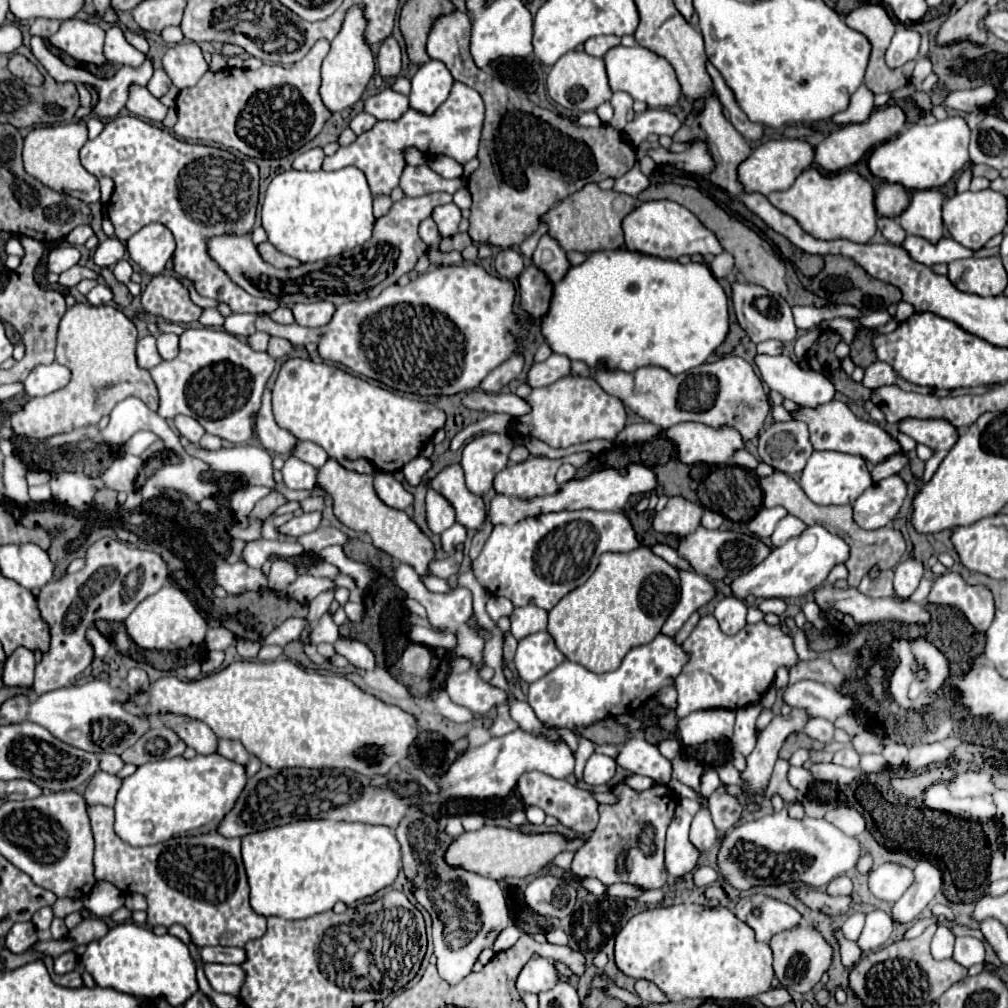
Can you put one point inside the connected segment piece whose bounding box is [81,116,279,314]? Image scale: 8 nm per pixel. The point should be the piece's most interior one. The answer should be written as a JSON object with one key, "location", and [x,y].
{"location":[198,192]}

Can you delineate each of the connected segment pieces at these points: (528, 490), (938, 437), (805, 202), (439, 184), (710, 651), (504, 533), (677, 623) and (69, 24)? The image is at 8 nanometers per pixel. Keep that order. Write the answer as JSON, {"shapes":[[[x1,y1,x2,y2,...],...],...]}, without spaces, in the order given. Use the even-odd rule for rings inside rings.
{"shapes":[[[537,456,525,462,507,466,495,476,495,492,515,496,521,500,531,500,535,496,555,494,559,490,555,482,555,460]],[[907,418,899,424,899,430,907,436,911,436,915,442,925,444,933,450,931,460,925,466,925,476,923,482,931,480,935,468,941,464,943,456,953,448,953,444,959,438,959,428,955,428,947,420,915,420]],[[809,168,803,172,789,190,771,192,769,202,777,206,781,212,787,212,803,224,805,232,821,240,835,240,845,238,851,242,865,244,873,238,877,226,877,212,875,212,875,194,871,184,853,170,839,172,833,176,823,176,817,168]],[[427,164,405,166,401,174,401,188,405,196,425,196,431,192,441,192,441,190,455,194,459,188,463,188,463,184,465,184,463,176,447,180,439,176,437,172,433,172]],[[713,614,701,616,689,638,683,642,683,650,689,654,689,660,673,680,673,688,677,690,677,718,689,716,695,710,739,710,757,704,773,684,777,668,785,666,789,670,799,662,793,638,783,632,781,624,771,626,761,620,757,624,747,624,735,636,727,636,721,632]],[[561,510,561,512,541,512,537,516,527,516,513,526,493,526,481,554,473,560,473,572,477,580,495,596,505,596,513,606,535,604,543,610,551,610,565,594,581,586,595,570,599,556,603,552,631,552,639,548,635,530,623,512,607,510]],[[677,570,677,572,679,572,683,592,681,592,681,600,679,600,677,608,669,614,669,618,665,620,665,624,661,628,661,634,665,634,665,636,675,636,681,630,681,626,685,624,685,620,697,608,705,606,715,594,715,590,707,578,703,578,691,570]],[[79,18,63,20,61,28,49,38,51,44,79,62,85,64,107,64,103,56,105,30,95,22,85,22]]]}

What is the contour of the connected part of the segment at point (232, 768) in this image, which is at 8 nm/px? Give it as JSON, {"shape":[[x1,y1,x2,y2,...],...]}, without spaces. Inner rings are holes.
{"shape":[[197,754,191,760,177,756,171,760,147,762,143,766,137,766,135,774,123,778,121,782,115,808,113,808,115,810,115,832,123,842,131,846,151,846,163,840,171,840,175,836,197,836,197,834,213,832,215,824,223,820,223,816,231,810,231,804,235,804,235,800,239,798,239,792,243,790,245,782,247,782,245,768,241,764,235,764,223,758,221,754,211,754,211,756]]}

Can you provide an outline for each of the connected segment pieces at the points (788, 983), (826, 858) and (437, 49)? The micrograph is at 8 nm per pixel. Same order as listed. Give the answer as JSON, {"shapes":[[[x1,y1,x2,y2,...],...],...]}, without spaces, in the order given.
{"shapes":[[[799,926,799,928,793,928,791,932,781,932,779,936,773,936,769,946,773,950,775,976,779,978,781,986,791,992,805,994,805,992,813,990,831,964,833,950,827,944,827,940,813,926]],[[783,808,759,820,733,826,719,842,717,864,723,880,739,892,753,886,779,886,789,882,803,882,817,888,849,872,859,856,861,844,837,830,831,822,817,818,797,820]],[[457,10,451,16,443,16,443,20,435,22,435,28,429,34,427,54,433,60,443,62,457,82,463,82,473,90,477,90,485,102,485,124,483,124,481,146,477,154,481,164,473,176,487,176,487,178,471,176,467,182,469,192,473,196,471,216,469,216,469,224,471,224,469,236,473,238,475,244,493,244,501,248,511,248,511,246,519,246,521,240,527,238,539,226,539,218,543,216,543,212,547,212,547,208,575,194,579,188,583,188,583,184,601,182,609,176,619,178,627,170,631,170,631,164,635,164,635,150,631,144,625,142,621,132,615,132,609,124,603,124,601,128,577,126,555,112,535,106,527,98,519,98,511,86,479,70,469,52,469,32,471,32,471,22,465,12]]]}

